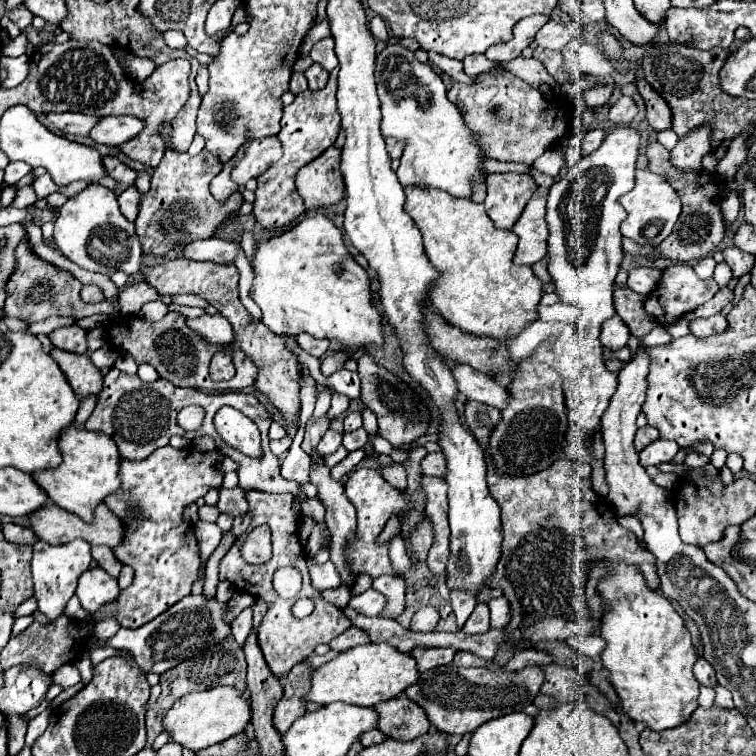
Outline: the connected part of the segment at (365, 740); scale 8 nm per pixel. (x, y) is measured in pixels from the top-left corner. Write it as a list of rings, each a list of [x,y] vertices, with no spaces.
[[[374,729],[374,731],[366,731],[366,733],[360,737],[360,743],[362,743],[364,747],[370,747],[370,745],[378,745],[378,743],[382,743],[382,741],[386,741],[386,739],[390,739],[390,737],[384,735],[380,729]]]

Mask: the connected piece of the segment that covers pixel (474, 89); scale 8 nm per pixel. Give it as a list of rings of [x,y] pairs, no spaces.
[[[502,65],[476,75],[476,81],[470,85],[454,83],[448,91],[448,99],[458,105],[468,127],[480,135],[490,159],[532,165],[540,155],[556,147],[568,131],[562,105],[548,99],[540,89],[512,75]]]

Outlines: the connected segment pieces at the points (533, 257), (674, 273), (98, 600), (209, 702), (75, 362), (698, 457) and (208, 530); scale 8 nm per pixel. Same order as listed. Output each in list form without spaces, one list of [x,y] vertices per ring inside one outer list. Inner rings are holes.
[[[538,189],[512,229],[520,237],[518,253],[516,253],[518,265],[534,265],[536,261],[548,255],[548,229],[544,219],[546,197],[548,197],[548,191]]]
[[[672,265],[664,271],[664,277],[660,281],[660,285],[650,293],[650,297],[646,299],[646,311],[656,317],[660,323],[672,323],[674,319],[682,317],[684,313],[696,309],[698,305],[706,303],[708,299],[714,297],[714,293],[718,291],[718,285],[714,279],[698,279],[694,269],[690,265]]]
[[[94,567],[94,569],[86,569],[80,579],[78,579],[78,587],[76,587],[76,595],[82,603],[82,607],[90,613],[98,611],[104,603],[114,601],[120,593],[118,581],[114,577],[110,577],[104,569]]]
[[[218,685],[218,687],[206,689],[200,693],[190,693],[178,699],[168,711],[168,715],[164,717],[164,729],[170,733],[172,741],[192,751],[198,751],[244,733],[246,725],[250,723],[250,715],[252,715],[250,703],[236,687]]]
[[[54,347],[50,355],[54,357],[54,361],[58,363],[58,367],[62,369],[62,373],[68,379],[68,383],[72,385],[74,393],[80,399],[86,397],[86,395],[102,391],[100,369],[94,367],[90,357],[78,355],[78,353],[68,353],[68,351],[62,351],[58,347]]]
[[[690,451],[690,453],[686,453],[686,459],[684,459],[684,463],[688,465],[688,467],[704,467],[706,463],[708,463],[708,457],[704,457],[702,453],[696,453],[696,451]]]
[[[198,521],[194,525],[194,533],[200,545],[200,553],[202,553],[202,575],[204,575],[204,563],[208,561],[208,557],[218,549],[220,539],[222,539],[222,531],[216,523],[206,523],[206,521]]]

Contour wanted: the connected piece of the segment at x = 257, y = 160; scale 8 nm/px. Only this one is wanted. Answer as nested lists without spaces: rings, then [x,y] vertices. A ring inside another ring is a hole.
[[[276,137],[254,139],[246,149],[244,159],[232,169],[232,179],[238,185],[246,185],[246,181],[262,175],[280,157],[282,157],[282,147]]]

